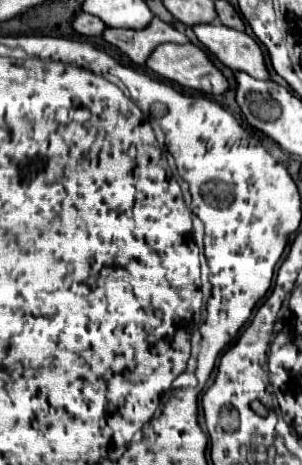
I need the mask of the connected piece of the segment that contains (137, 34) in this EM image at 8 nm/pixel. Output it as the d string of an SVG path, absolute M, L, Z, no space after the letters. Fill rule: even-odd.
M153 17L145 29L125 29L107 27L103 32L104 40L117 48L131 62L138 66L145 65L145 59L151 55L153 47L159 43L187 43L189 39L163 23L159 17Z

